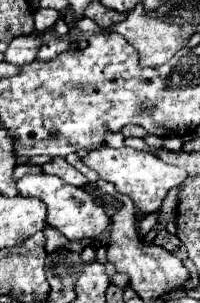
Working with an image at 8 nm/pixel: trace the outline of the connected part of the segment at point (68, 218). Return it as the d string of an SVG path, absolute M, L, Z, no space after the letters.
M38 174L38 176L22 176L18 182L18 192L20 196L30 196L38 198L48 206L48 226L60 230L68 240L82 240L82 238L98 238L108 230L108 214L104 212L102 206L96 206L92 196L76 186L70 186L62 182L58 176L48 176L48 174Z

